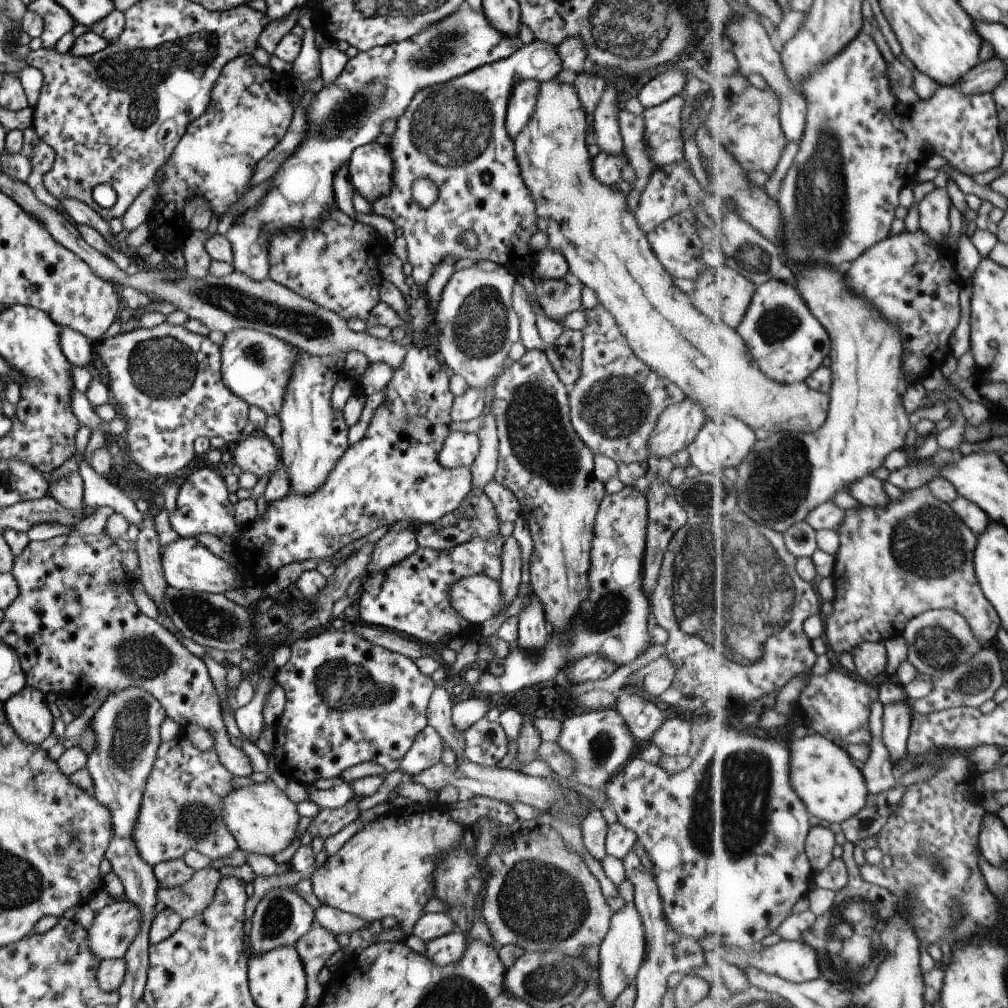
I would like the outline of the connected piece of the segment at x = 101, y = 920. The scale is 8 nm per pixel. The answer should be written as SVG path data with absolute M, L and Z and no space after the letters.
M124 898L102 908L95 913L95 916L94 924L90 926L90 930L87 930L90 952L100 961L104 959L112 960L123 958L126 952L128 952L130 944L134 942L134 938L136 938L138 932L140 932L140 922L142 922L140 908L136 908L134 904L130 904L130 902Z

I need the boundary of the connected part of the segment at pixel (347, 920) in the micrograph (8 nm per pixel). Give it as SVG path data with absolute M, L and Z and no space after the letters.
M320 904L318 908L314 909L314 918L315 924L335 935L342 934L342 932L350 934L350 932L356 932L356 930L370 926L369 920L358 918L358 916L342 912L342 910L324 904Z

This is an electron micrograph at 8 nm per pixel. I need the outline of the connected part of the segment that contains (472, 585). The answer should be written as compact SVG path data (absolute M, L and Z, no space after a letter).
M474 575L450 586L450 604L469 624L482 624L505 609L498 579Z

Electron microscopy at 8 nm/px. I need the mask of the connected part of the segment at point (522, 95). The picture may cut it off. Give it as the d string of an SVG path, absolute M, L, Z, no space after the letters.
M534 79L516 82L512 88L512 94L508 98L505 126L508 136L513 141L522 132L522 128L530 122L530 118L534 114L538 90L540 90L540 83Z

